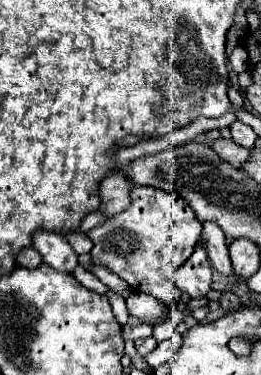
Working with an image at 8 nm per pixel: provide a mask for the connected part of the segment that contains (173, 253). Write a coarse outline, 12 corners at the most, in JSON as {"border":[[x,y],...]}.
{"border":[[131,190],[91,258],[173,308],[201,222],[179,194]]}

